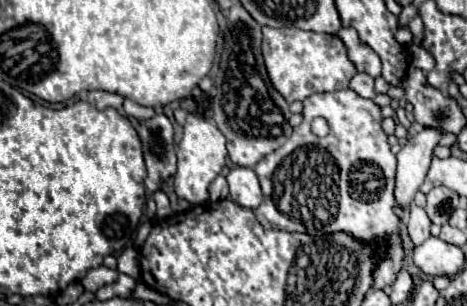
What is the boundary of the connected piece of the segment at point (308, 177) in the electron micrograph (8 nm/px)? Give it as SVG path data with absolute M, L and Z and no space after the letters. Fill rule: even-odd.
M352 90L324 92L314 94L304 100L304 120L294 128L294 134L288 142L276 152L262 158L254 172L260 180L264 200L254 210L258 222L264 228L286 230L286 232L302 232L310 236L324 236L334 232L350 234L358 238L358 242L368 244L374 252L374 274L372 274L372 290L384 290L396 280L396 274L402 270L404 248L400 238L400 222L404 214L404 206L398 206L394 198L394 174L396 174L396 156L390 152L390 144L382 130L382 114L380 108ZM322 116L328 120L330 132L324 138L318 138L310 132L312 118Z

